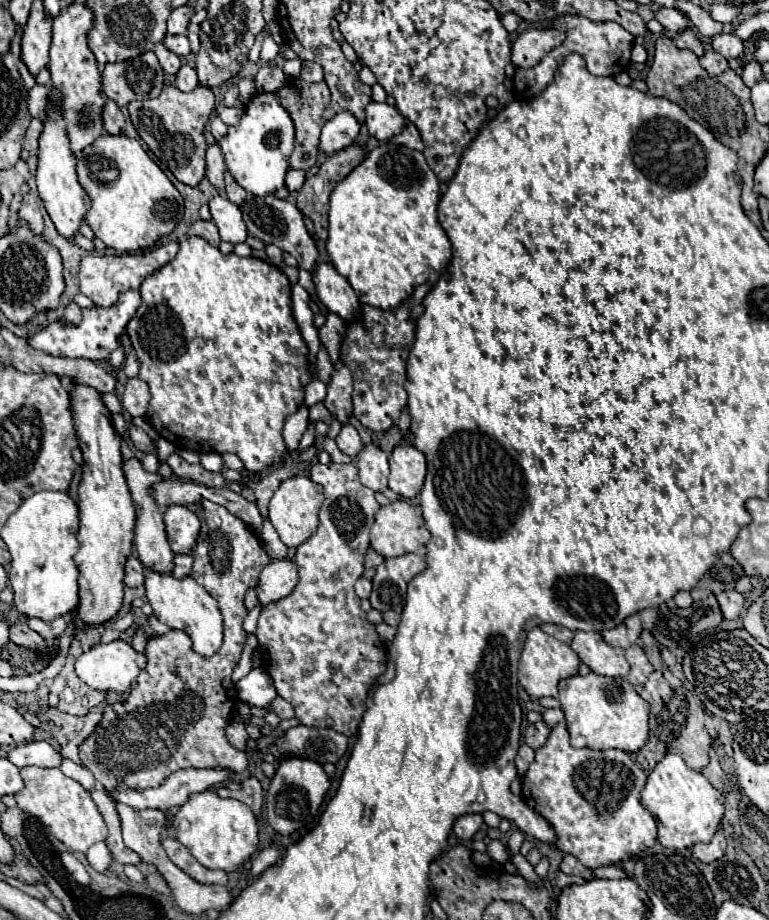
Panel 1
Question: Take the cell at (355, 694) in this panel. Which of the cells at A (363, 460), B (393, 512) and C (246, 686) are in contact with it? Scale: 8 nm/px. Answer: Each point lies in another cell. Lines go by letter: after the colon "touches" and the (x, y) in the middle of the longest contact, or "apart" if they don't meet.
A: touches (360, 479)
B: touches (371, 526)
C: touches (271, 679)

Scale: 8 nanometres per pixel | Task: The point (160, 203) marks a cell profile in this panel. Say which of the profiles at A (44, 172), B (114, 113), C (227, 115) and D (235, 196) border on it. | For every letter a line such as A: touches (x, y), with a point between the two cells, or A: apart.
A: touches (82, 188)
B: touches (115, 134)
C: apart
D: apart

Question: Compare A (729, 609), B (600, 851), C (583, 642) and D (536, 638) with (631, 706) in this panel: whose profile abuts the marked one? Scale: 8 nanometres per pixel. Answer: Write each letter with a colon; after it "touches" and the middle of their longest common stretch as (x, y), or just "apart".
A: apart
B: touches (593, 748)
C: touches (608, 676)
D: touches (562, 679)

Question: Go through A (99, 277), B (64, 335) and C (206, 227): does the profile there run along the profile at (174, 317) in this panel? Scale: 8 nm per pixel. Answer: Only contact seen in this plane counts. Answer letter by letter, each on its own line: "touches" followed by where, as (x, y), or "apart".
A: touches (161, 266)
B: touches (135, 312)
C: touches (204, 240)

